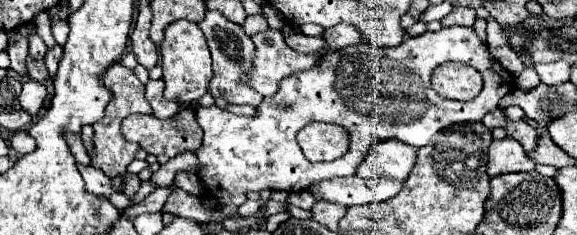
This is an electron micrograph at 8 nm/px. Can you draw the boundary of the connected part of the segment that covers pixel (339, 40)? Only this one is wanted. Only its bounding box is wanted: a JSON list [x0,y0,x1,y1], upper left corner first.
[324,25,370,51]

